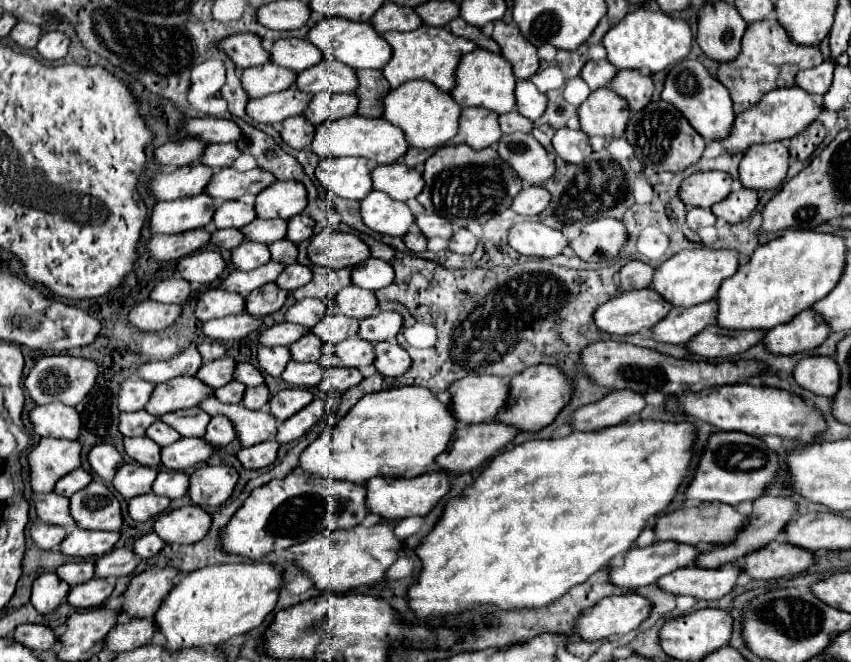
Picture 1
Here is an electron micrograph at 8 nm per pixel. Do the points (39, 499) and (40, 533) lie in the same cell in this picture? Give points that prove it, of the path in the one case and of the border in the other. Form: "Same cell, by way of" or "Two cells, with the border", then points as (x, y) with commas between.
Two cells, with the border (37, 521), (42, 521), (46, 524), (51, 525), (63, 526), (68, 530)

